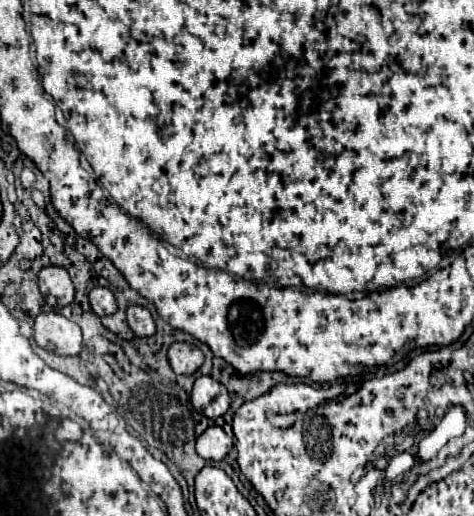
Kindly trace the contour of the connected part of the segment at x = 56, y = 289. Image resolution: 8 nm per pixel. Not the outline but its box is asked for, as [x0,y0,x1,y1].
[39,266,75,308]

